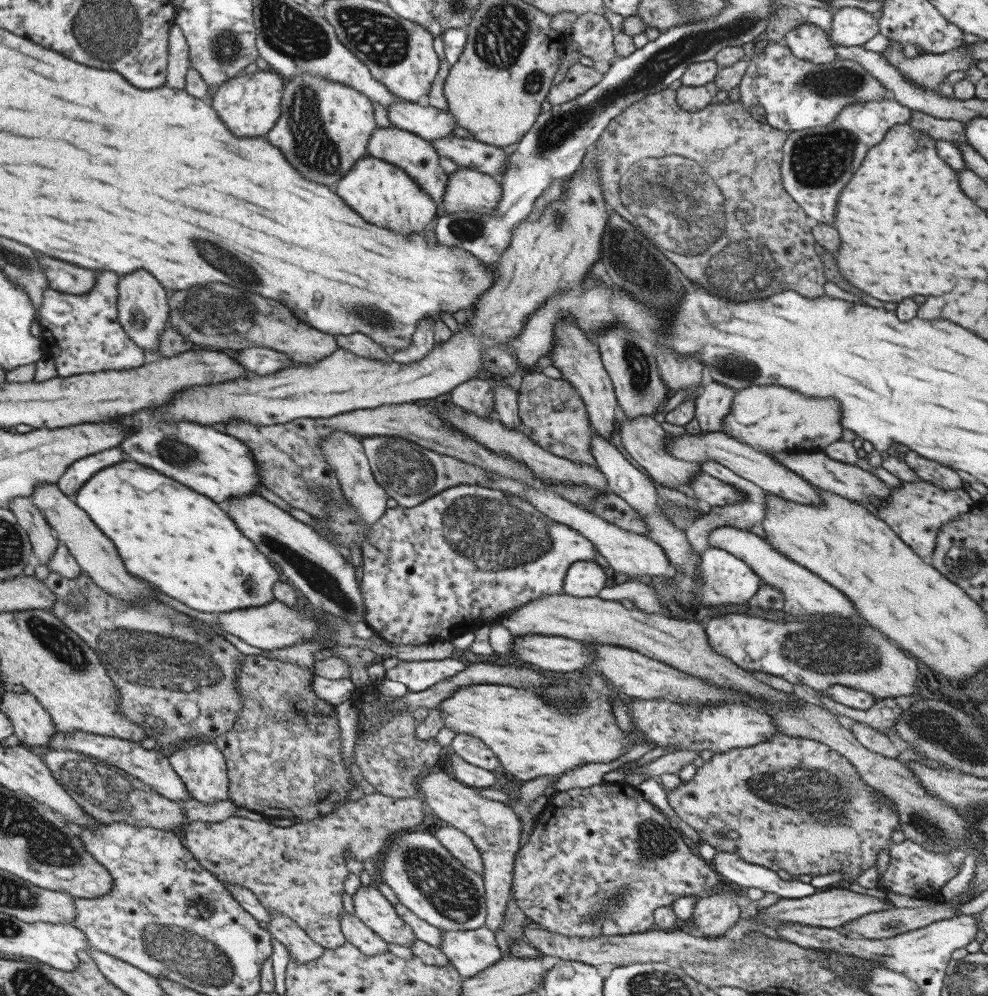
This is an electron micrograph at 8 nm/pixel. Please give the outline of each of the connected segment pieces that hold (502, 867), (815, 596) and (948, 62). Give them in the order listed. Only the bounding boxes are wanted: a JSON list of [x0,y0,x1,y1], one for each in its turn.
[[415,771,521,933],[707,526,857,619],[880,42,971,90]]

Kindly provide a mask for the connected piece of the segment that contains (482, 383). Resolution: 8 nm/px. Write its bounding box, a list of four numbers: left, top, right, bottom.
[448,376,494,418]

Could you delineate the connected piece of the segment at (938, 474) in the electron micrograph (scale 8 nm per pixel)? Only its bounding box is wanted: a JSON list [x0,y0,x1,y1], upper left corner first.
[902,451,965,491]

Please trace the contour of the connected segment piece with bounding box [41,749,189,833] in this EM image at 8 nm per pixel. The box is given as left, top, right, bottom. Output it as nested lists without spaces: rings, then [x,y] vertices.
[[[54,749],[47,751],[41,755],[43,763],[51,771],[51,776],[69,793],[69,796],[81,806],[81,809],[91,815],[97,822],[109,824],[109,822],[125,822],[135,828],[151,827],[164,831],[182,831],[189,820],[185,816],[182,808],[182,802],[172,801],[161,796],[157,791],[151,789],[149,785],[145,785],[143,781],[135,778],[135,776],[110,765],[105,761],[90,757],[83,753]]]

